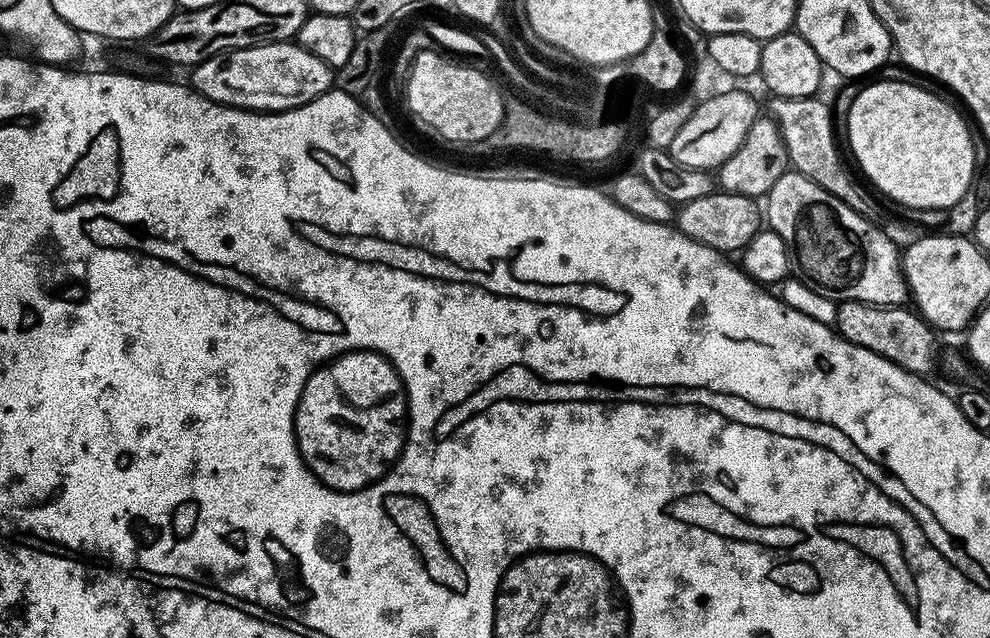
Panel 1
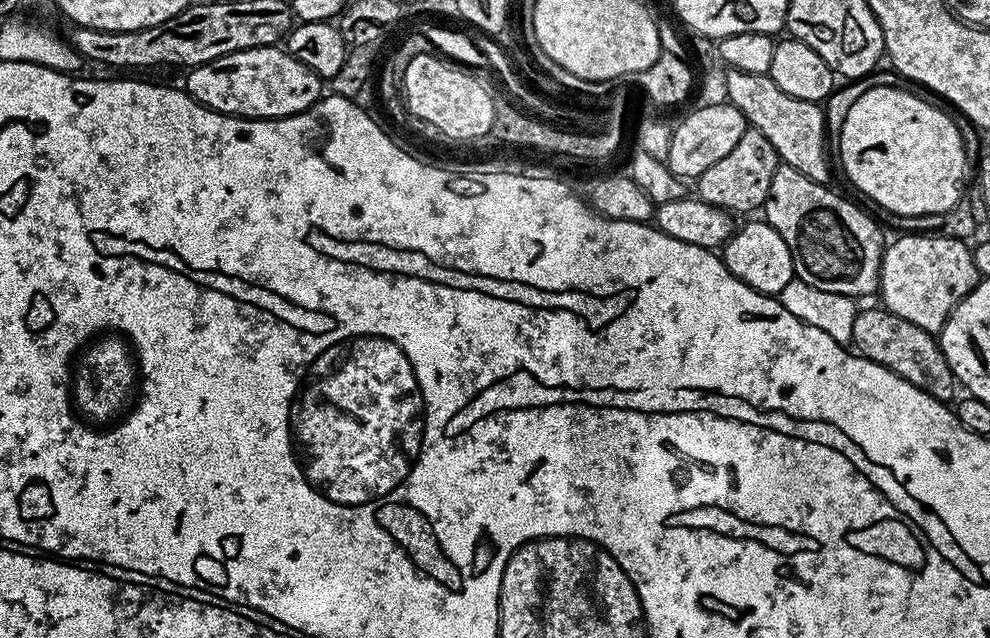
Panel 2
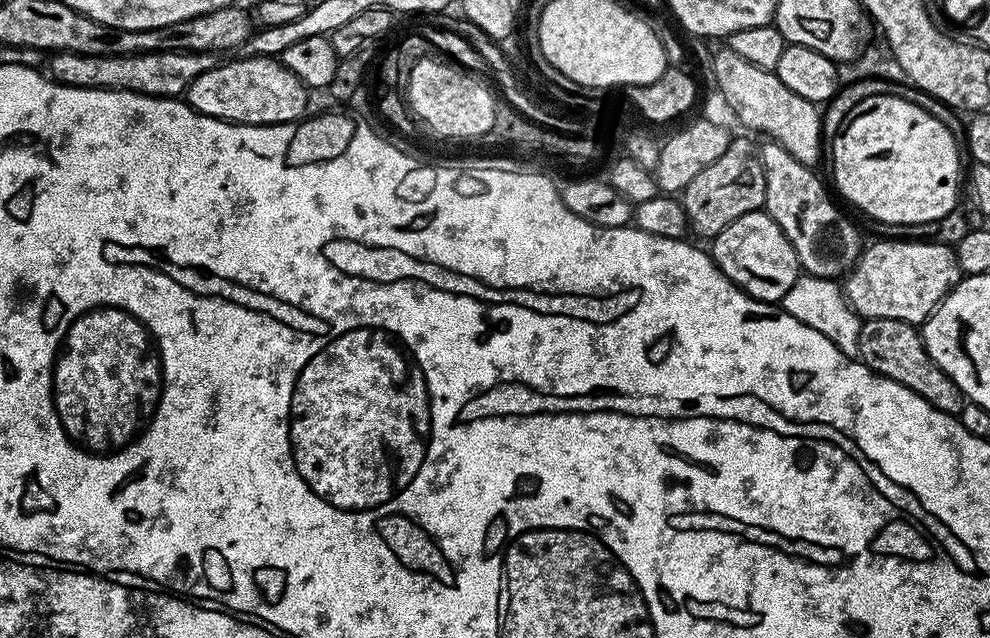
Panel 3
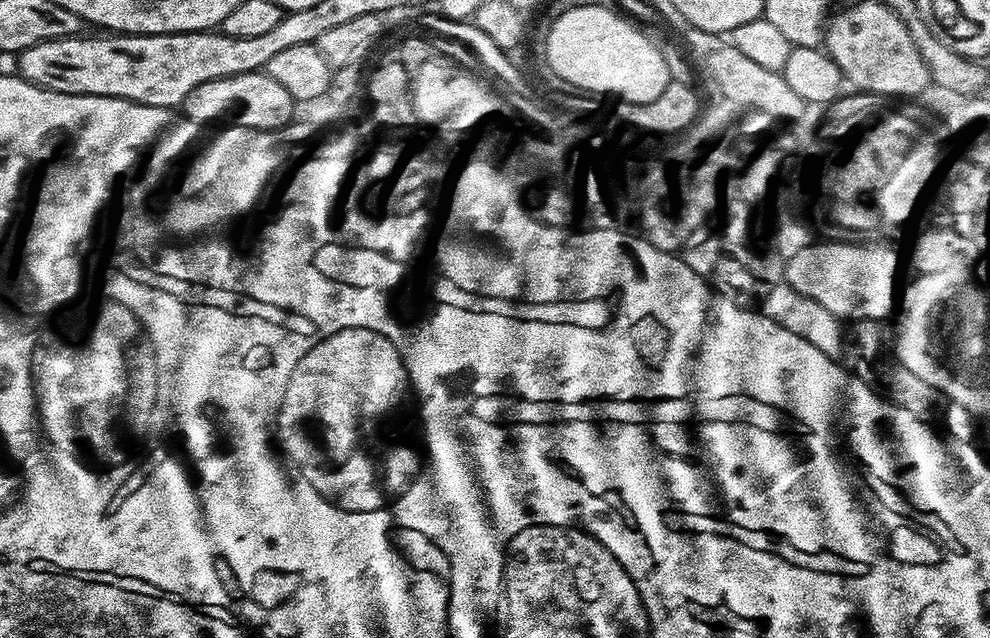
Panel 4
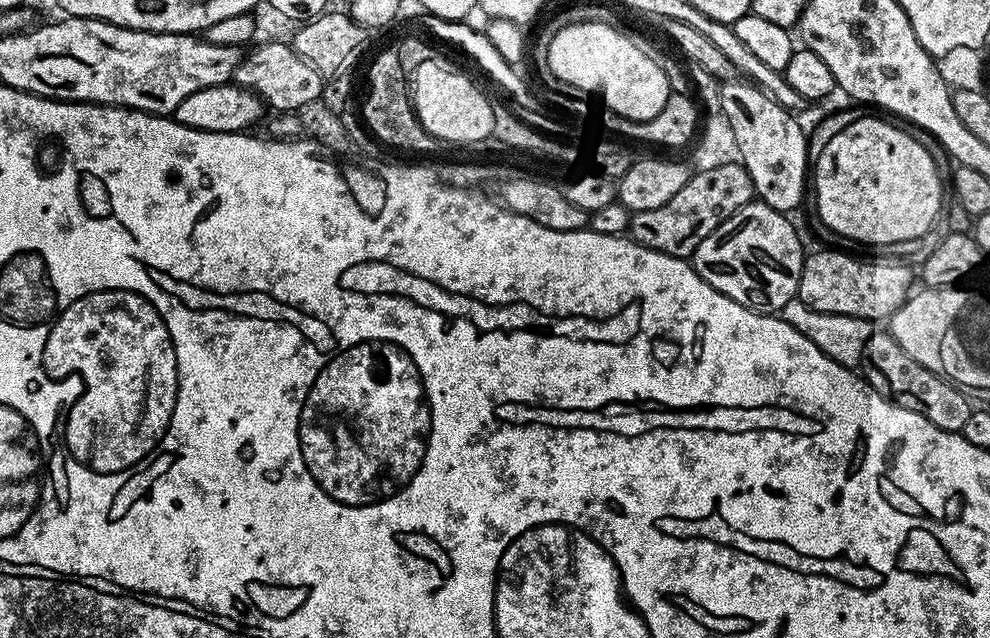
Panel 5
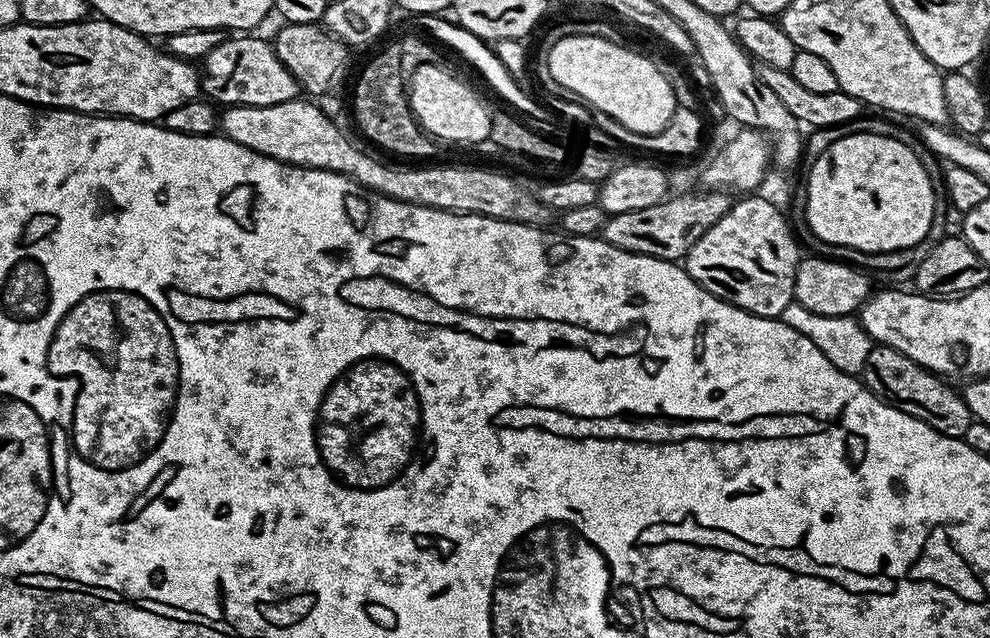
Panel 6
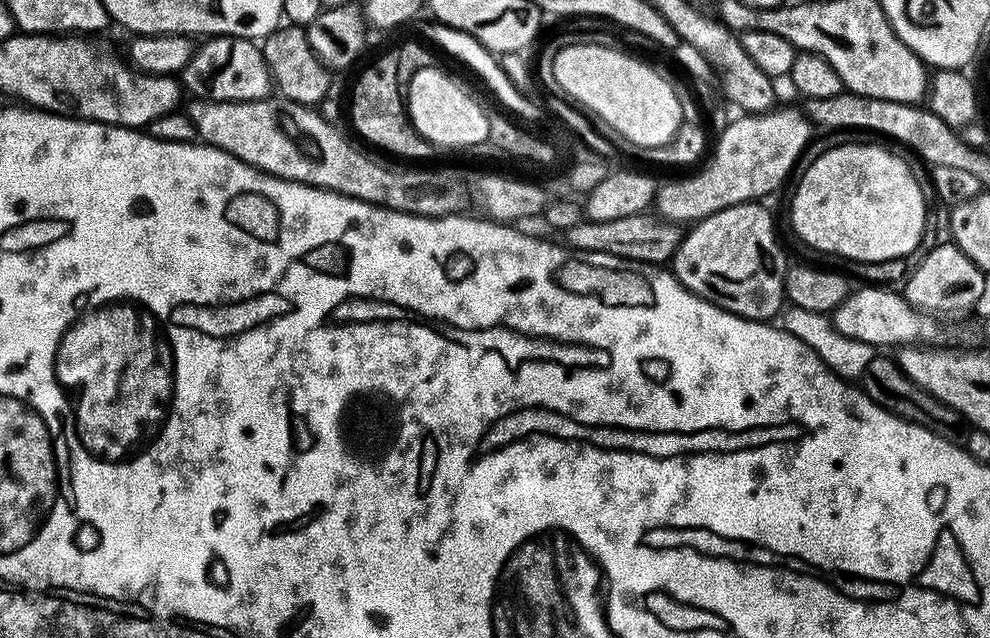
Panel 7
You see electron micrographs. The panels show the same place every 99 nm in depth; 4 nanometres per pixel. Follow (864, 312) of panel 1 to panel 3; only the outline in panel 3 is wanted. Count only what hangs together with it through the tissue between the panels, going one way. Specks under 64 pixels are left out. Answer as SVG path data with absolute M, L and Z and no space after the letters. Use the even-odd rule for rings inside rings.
M874 318L864 320L858 334L860 363L874 370L880 376L905 384L914 394L926 398L938 410L959 417L964 408L966 397L961 388L930 358L924 345L921 329L915 324L907 324L898 318Z

